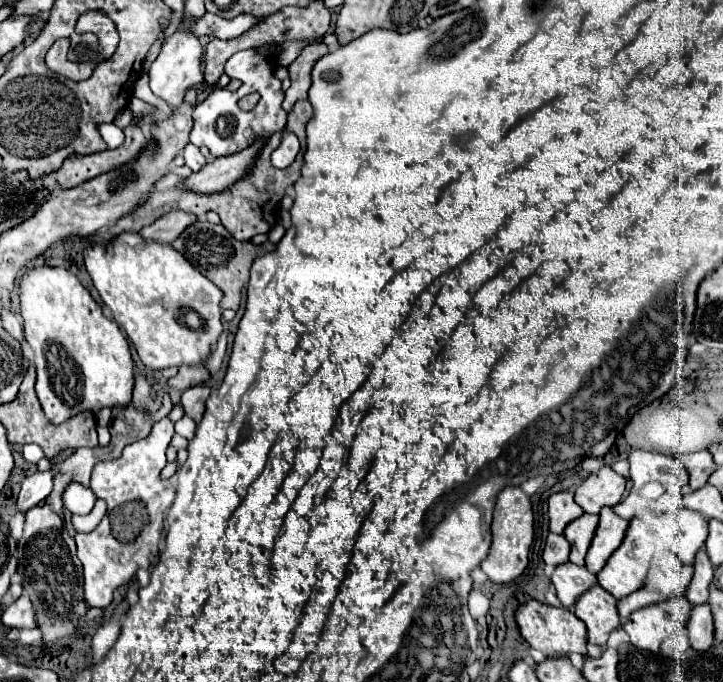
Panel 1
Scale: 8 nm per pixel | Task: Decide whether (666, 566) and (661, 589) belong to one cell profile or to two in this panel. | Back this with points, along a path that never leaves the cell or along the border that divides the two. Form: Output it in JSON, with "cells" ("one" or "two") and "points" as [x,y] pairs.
{"cells":"one","points":[[670,580]]}

